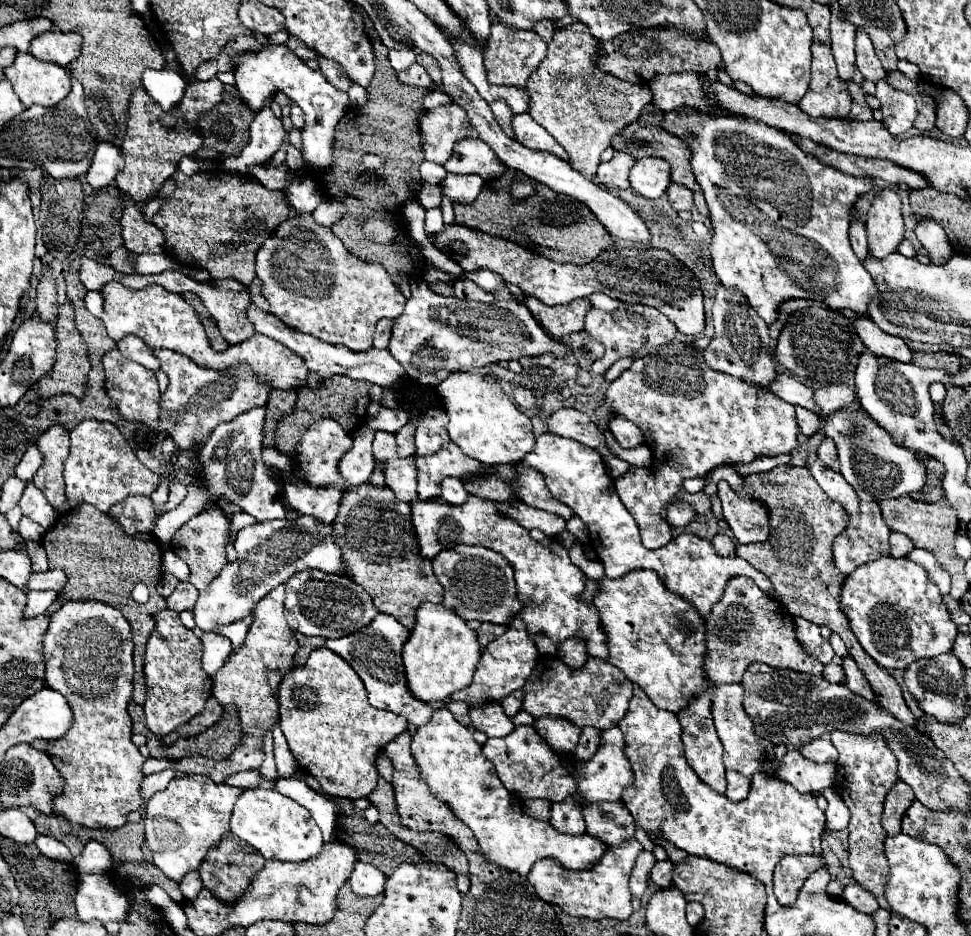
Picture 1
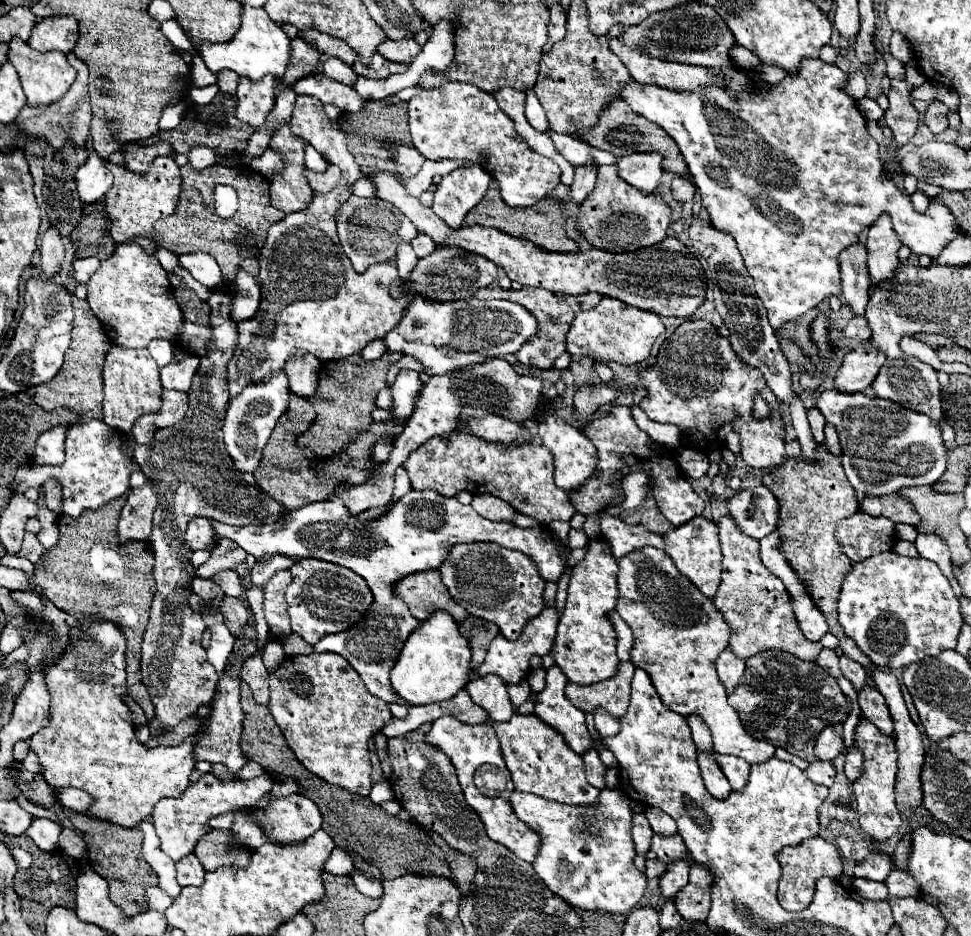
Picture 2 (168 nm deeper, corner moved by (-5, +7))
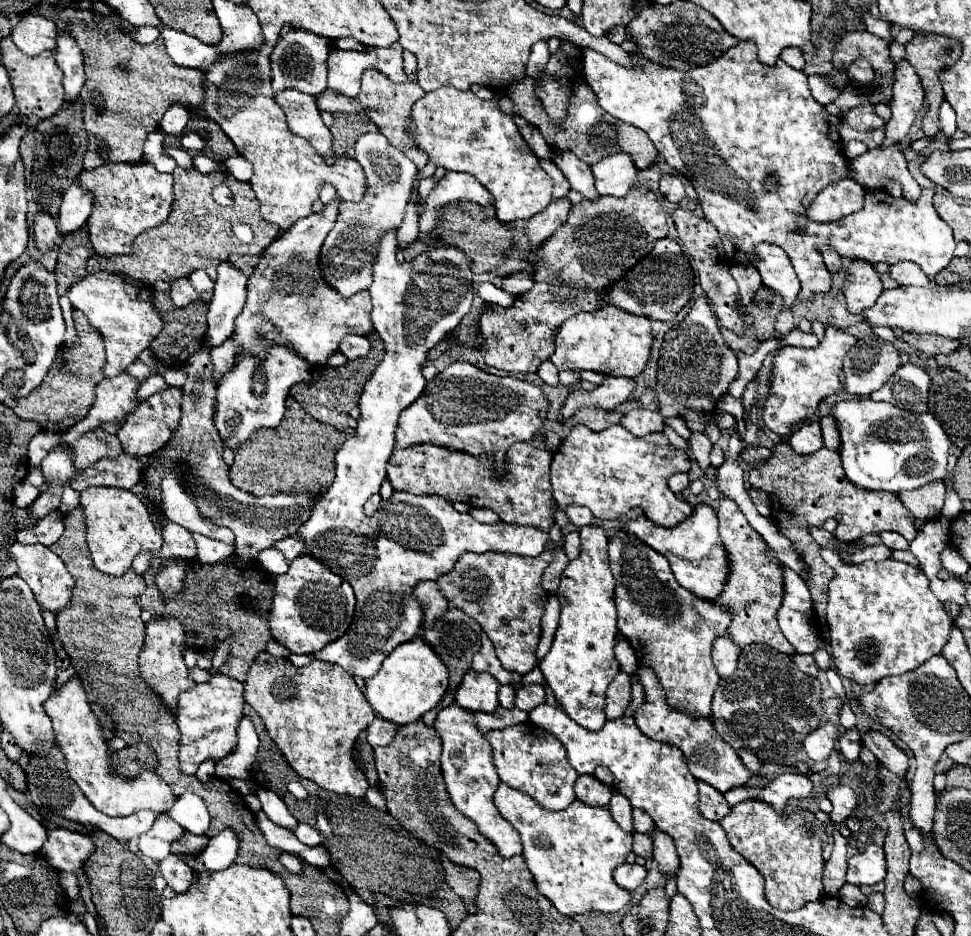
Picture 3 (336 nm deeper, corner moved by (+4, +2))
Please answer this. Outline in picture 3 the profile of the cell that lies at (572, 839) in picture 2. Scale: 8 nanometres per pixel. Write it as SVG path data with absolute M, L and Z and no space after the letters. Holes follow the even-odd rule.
M506 782L498 784L494 802L500 814L518 830L524 844L524 860L540 894L544 894L560 914L576 916L590 910L618 912L628 906L630 892L616 886L612 872L624 864L626 854L632 850L632 834L624 834L608 808L592 808L574 800L568 808L550 812L538 806L528 794L506 786Z

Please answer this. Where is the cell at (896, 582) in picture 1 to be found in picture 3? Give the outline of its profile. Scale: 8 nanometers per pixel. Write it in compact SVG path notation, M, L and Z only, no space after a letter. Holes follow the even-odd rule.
M822 548L822 558L836 572L828 590L826 622L830 628L830 654L840 676L860 686L876 684L886 676L910 672L940 654L948 642L952 620L932 594L920 568L892 558L850 566L826 548Z

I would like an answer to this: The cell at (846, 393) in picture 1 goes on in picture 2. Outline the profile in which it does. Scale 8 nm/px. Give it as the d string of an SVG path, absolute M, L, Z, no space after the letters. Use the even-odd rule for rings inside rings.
M869 341L861 343L849 351L835 375L835 389L841 393L865 391L877 377L881 365L885 363L885 353L871 347Z

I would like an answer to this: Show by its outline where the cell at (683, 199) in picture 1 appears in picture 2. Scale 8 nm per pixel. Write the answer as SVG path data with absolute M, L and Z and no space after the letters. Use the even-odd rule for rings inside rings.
M675 177L673 183L671 183L671 191L673 191L673 197L681 203L687 203L687 201L693 201L695 197L695 187L689 179L685 177Z

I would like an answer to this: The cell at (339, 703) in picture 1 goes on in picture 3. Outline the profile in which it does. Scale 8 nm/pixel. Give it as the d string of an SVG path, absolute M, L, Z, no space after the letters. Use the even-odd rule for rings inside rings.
M260 652L248 670L242 696L262 716L270 738L282 750L288 764L302 778L308 778L316 782L320 788L336 794L348 794L354 798L366 796L368 782L352 760L352 746L358 734L366 730L366 726L374 720L374 710L368 706L368 702L364 702L364 694L346 670L320 660L314 660L302 668L294 668L286 658L276 658L268 652Z

